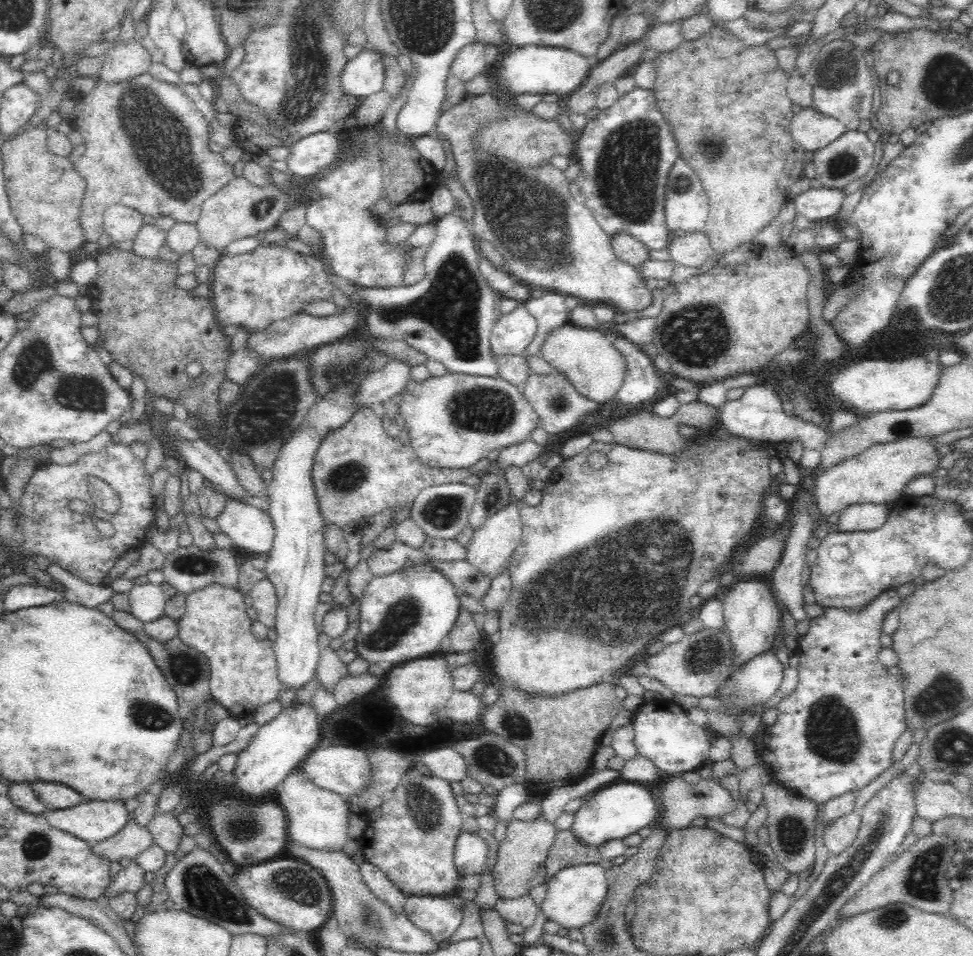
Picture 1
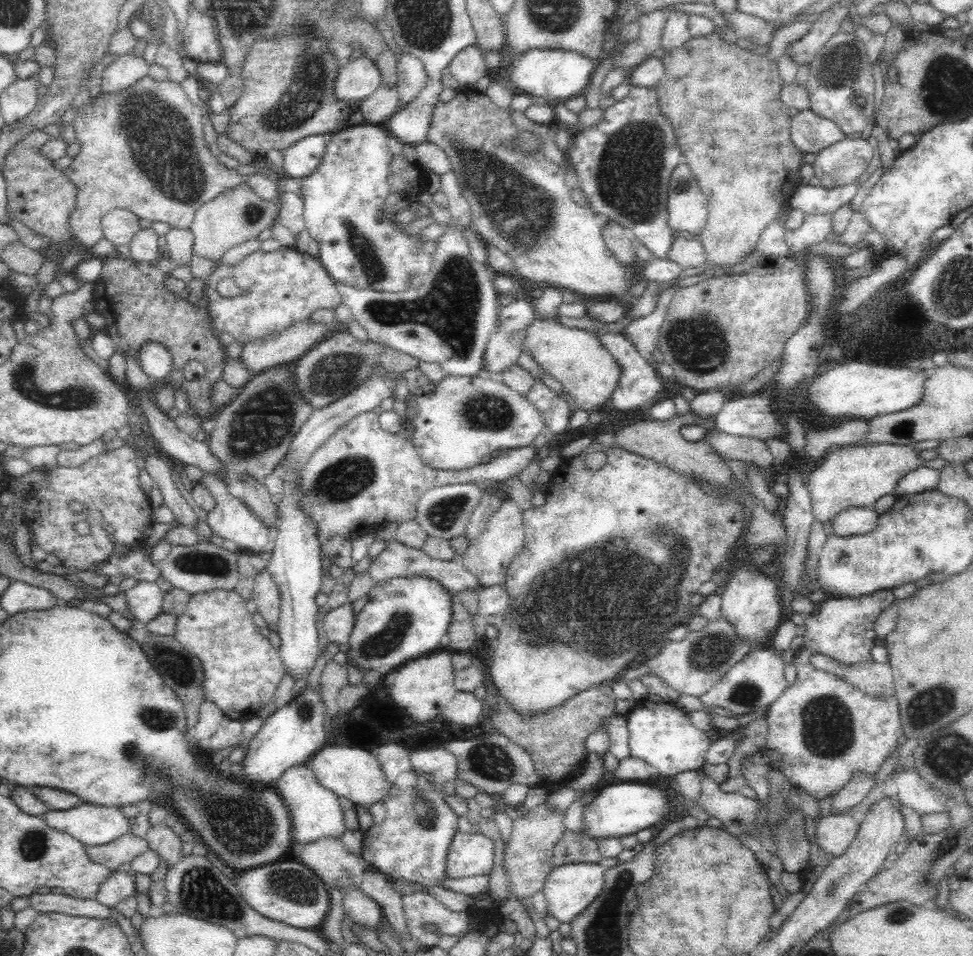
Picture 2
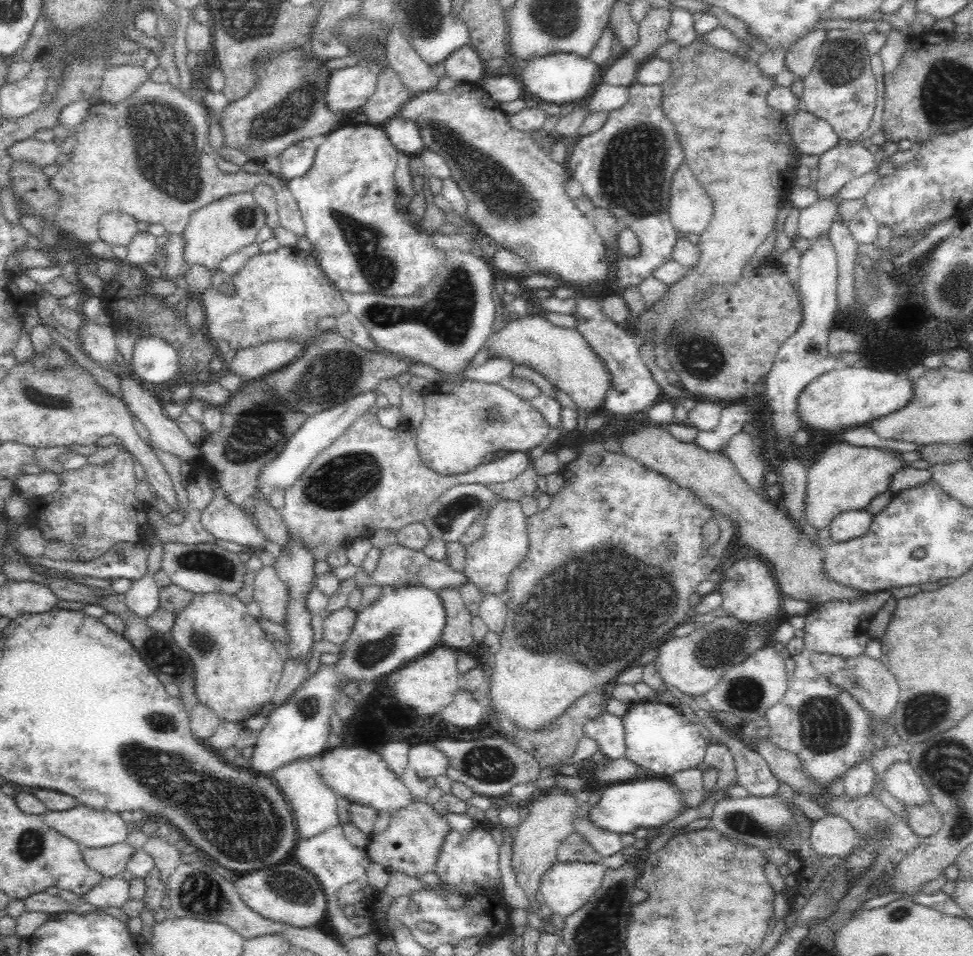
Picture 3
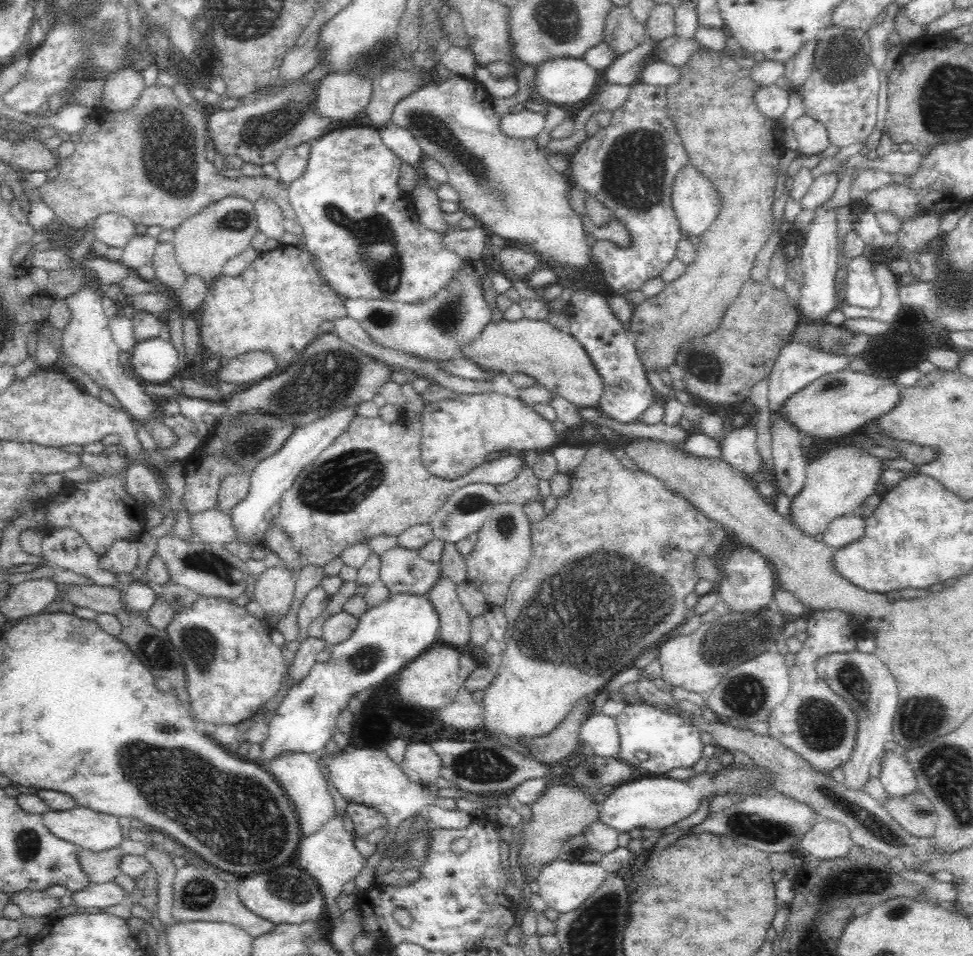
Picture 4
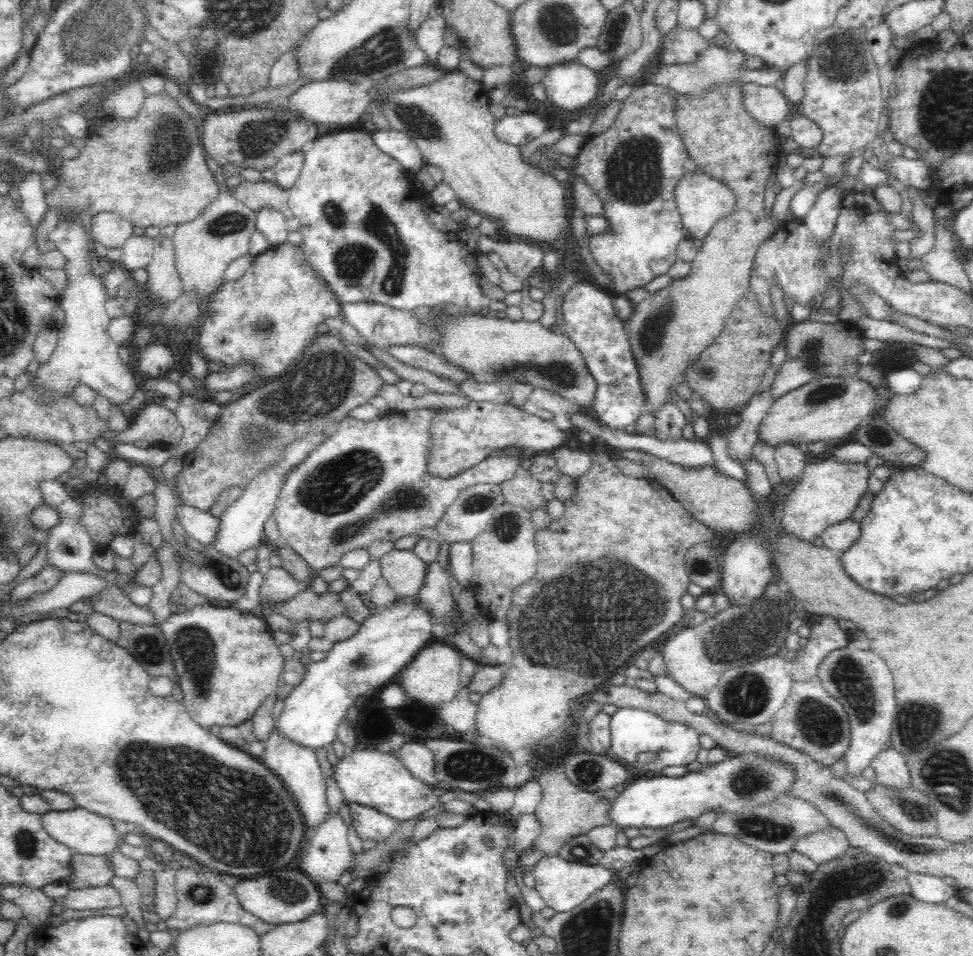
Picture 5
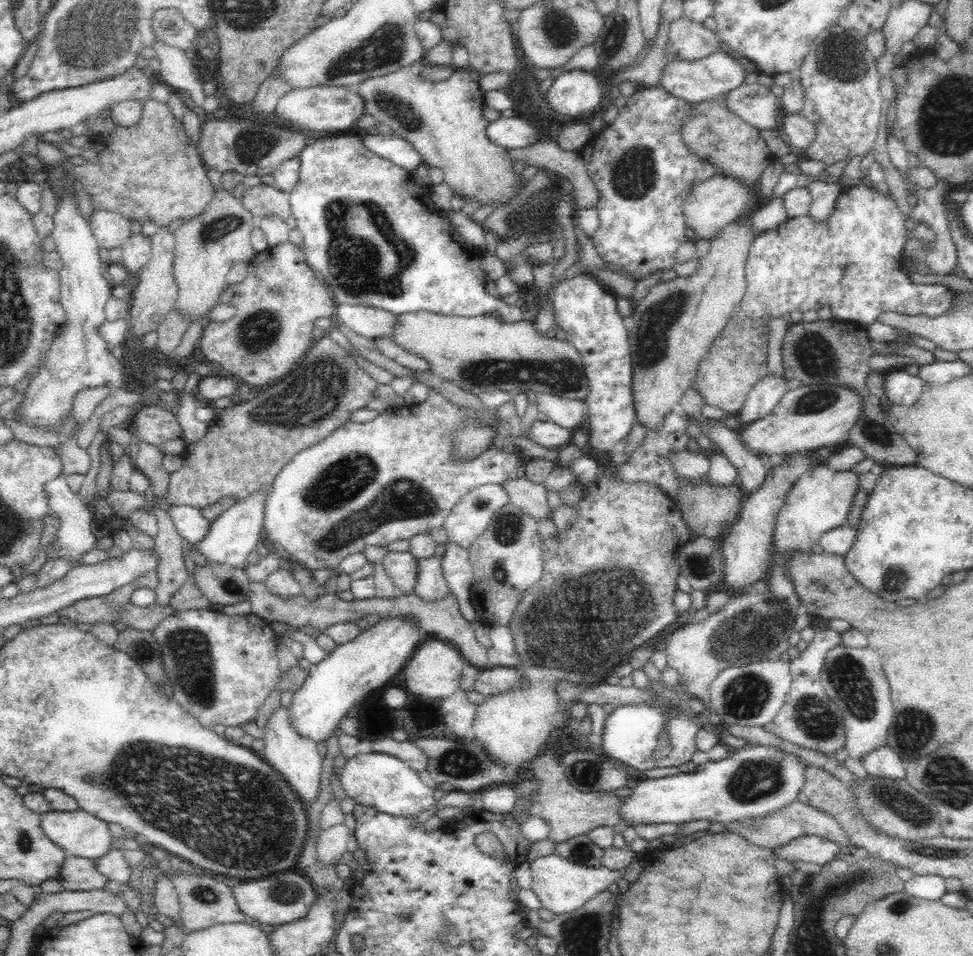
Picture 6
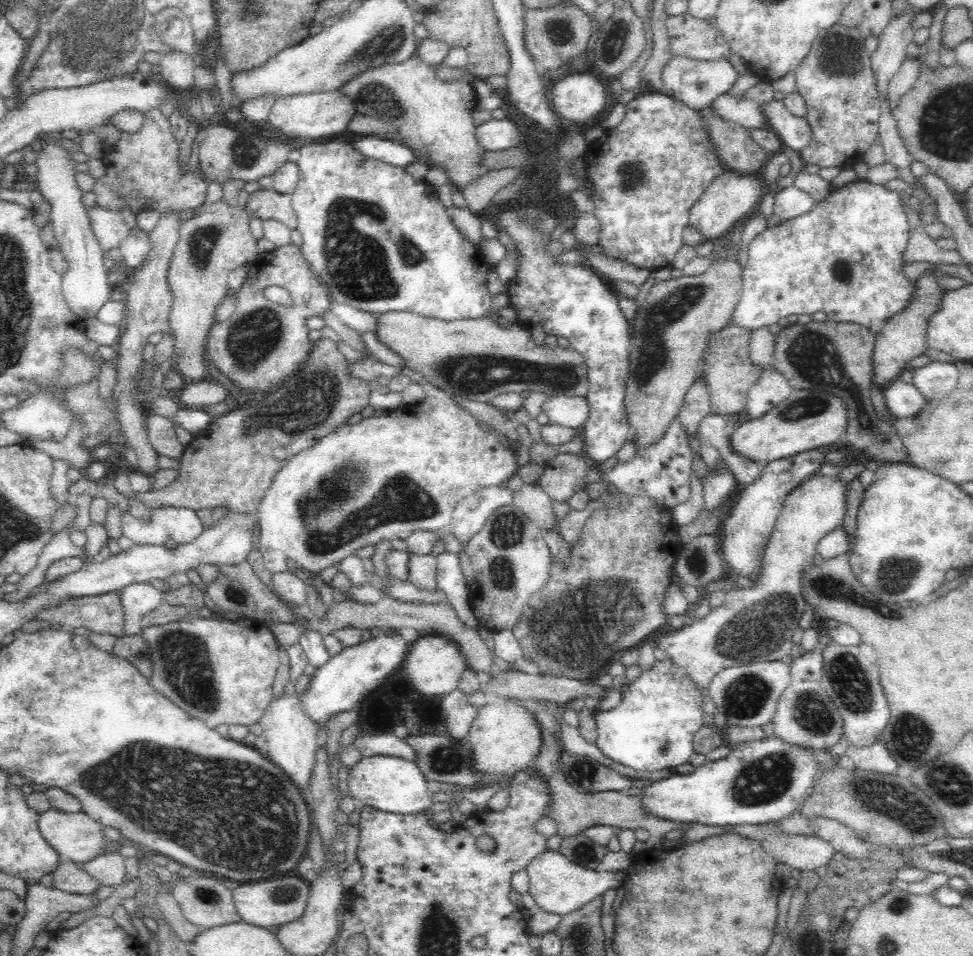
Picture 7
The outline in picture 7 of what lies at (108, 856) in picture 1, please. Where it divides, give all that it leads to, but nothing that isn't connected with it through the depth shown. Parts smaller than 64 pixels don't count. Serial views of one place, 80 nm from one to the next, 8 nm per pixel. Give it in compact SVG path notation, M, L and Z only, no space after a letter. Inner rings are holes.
M61 860L59 866L53 870L52 888L76 896L93 895L101 885L80 867L74 862Z

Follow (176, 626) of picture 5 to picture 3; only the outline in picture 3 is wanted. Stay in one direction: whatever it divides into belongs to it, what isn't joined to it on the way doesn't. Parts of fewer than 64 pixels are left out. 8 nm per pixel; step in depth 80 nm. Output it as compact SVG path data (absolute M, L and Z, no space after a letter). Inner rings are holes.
M195 594L192 602L175 615L170 633L192 661L194 695L198 704L212 709L220 722L240 723L272 702L285 660L237 595Z

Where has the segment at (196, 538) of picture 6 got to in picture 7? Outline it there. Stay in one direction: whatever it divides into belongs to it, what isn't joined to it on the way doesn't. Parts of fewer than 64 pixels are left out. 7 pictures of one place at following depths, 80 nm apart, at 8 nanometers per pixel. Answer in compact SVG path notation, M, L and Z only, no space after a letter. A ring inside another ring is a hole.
M176 506L150 508L150 518L142 520L128 511L121 515L122 535L134 545L162 545L174 541L179 545L192 542L203 530L196 511Z

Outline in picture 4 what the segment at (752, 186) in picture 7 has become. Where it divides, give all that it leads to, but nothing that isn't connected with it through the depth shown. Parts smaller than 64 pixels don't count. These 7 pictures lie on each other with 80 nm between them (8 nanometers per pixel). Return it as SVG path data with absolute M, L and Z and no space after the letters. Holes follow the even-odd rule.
M690 164L678 171L671 192L671 201L684 238L700 238L721 213L723 203L721 194L709 178L700 174Z

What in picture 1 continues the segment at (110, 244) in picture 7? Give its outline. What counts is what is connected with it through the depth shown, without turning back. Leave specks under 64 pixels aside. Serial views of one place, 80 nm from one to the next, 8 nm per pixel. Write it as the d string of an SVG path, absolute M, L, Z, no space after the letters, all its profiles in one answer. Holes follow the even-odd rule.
M113 204L104 211L103 232L111 238L114 245L132 241L144 225L142 217L130 207Z

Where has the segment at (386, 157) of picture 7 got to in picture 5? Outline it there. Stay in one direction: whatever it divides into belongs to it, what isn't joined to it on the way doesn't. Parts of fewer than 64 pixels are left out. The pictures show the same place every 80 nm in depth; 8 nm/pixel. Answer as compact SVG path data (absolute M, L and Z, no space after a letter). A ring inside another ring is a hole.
M392 129L376 130L372 133L372 141L382 153L390 155L408 172L423 176L424 157L406 134Z

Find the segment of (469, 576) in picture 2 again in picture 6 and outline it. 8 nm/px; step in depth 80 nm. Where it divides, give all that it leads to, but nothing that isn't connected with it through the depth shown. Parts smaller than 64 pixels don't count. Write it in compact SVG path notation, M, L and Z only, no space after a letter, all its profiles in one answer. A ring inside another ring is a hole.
M409 550L388 551L382 558L390 580L406 593L412 592L416 582L416 560L417 558Z

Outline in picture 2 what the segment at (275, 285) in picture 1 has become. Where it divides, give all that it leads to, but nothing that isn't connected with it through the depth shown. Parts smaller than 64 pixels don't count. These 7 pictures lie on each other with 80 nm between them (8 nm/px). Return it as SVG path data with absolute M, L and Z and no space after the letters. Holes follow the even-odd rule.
M284 246L270 252L259 248L234 267L218 262L203 292L212 330L216 335L232 335L234 341L241 345L268 338L272 333L296 323L308 322L316 310L326 308L334 311L343 302L335 281L317 257ZM226 276L233 278L242 290L240 296L225 298L216 291L216 284Z

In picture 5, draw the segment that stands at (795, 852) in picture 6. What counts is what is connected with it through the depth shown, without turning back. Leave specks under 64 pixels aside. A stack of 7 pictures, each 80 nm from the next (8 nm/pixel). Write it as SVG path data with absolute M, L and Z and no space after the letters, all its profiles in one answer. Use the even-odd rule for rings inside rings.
M838 828L816 832L795 842L793 850L820 865L840 857L850 847L845 833Z

